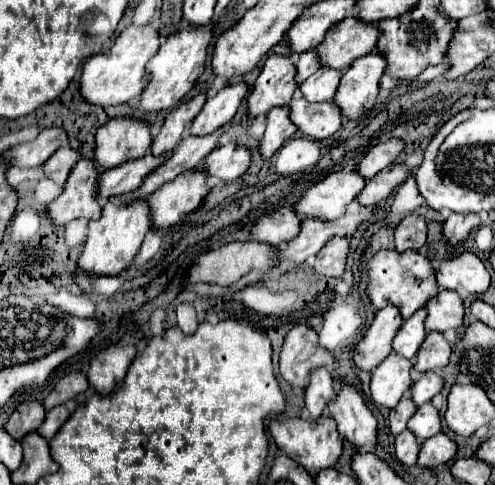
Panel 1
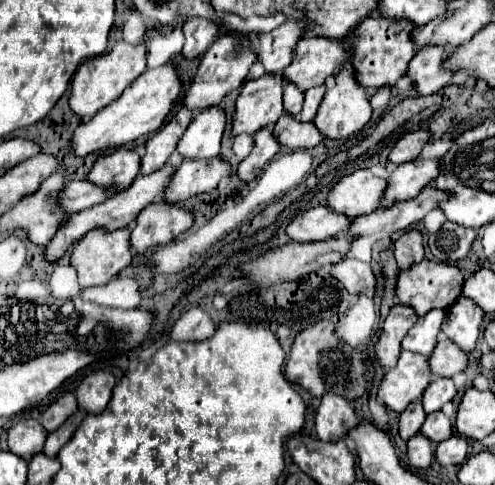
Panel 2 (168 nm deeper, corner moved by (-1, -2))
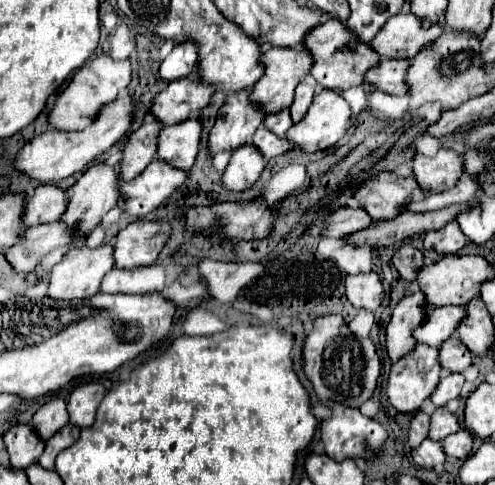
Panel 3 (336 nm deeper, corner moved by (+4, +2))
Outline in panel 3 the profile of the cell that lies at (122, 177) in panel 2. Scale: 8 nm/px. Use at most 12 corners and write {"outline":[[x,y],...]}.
{"outline":[[93,164],[73,184],[63,222],[89,234],[119,202],[117,166]]}

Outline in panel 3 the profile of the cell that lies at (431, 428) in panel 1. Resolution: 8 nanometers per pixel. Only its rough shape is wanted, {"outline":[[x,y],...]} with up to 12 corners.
{"outline":[[447,408],[431,414],[429,438],[439,442],[457,430],[455,414]]}

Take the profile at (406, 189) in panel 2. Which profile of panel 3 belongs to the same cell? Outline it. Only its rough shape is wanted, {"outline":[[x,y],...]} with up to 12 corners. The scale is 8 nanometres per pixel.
{"outline":[[441,148],[413,156],[413,178],[427,192],[457,184],[463,158]]}

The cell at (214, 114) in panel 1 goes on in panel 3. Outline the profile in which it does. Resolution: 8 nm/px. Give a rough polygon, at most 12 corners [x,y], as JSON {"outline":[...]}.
{"outline":[[185,120],[161,128],[159,158],[189,170],[203,124]]}

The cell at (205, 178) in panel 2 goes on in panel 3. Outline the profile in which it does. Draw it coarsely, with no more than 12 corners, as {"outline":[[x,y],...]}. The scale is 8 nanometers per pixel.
{"outline":[[153,160],[121,186],[123,212],[143,218],[189,180]]}

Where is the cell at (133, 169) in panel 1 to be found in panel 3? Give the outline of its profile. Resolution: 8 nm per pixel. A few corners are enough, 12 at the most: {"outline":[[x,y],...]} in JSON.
{"outline":[[35,190],[25,206],[25,226],[57,222],[67,210],[67,190]]}

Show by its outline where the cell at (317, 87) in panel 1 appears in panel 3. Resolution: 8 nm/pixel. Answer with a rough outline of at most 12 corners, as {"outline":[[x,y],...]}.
{"outline":[[299,84],[291,118],[299,122],[313,104],[315,88]]}

